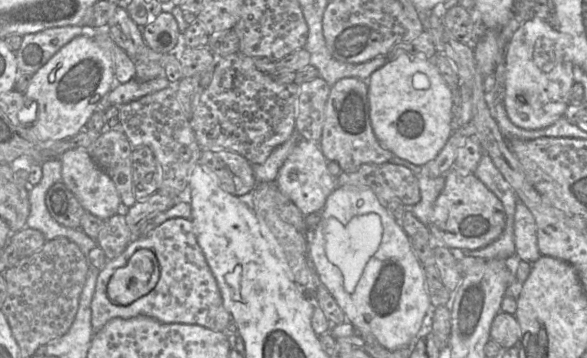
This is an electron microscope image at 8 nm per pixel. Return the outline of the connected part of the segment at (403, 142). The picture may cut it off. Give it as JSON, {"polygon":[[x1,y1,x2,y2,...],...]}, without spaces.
{"polygon":[[402,52,374,71,367,85,371,126,380,144,394,156,417,166,424,166,434,160,453,132,454,103,450,86,433,60]]}

